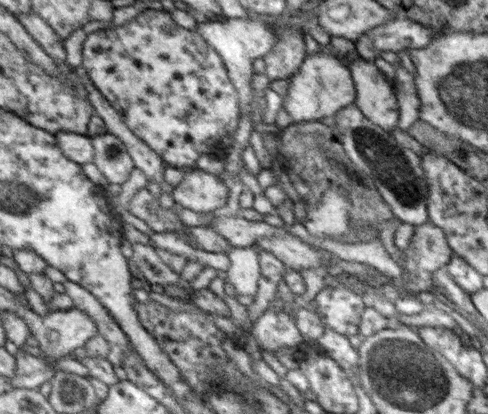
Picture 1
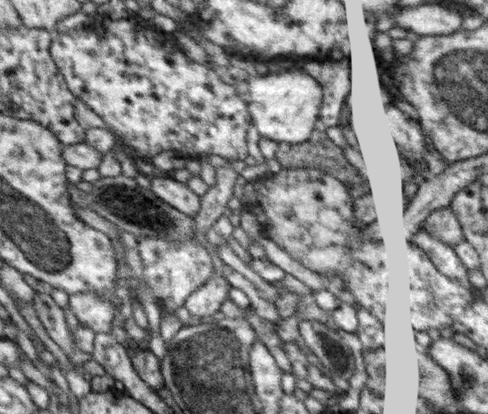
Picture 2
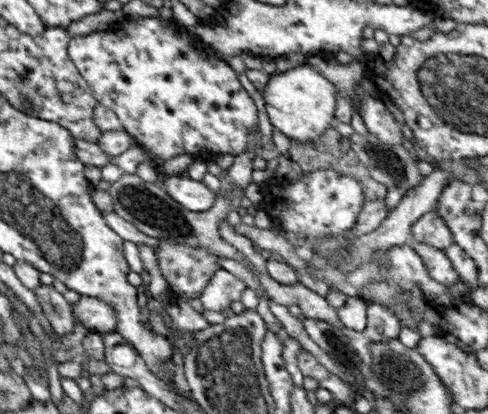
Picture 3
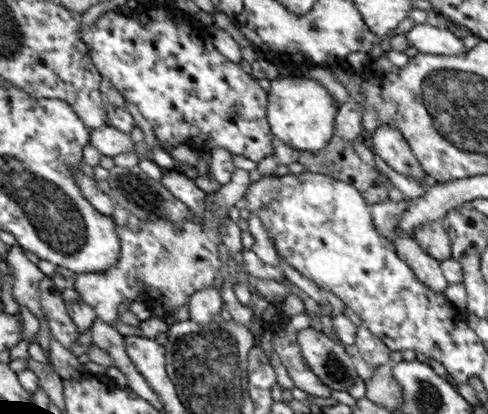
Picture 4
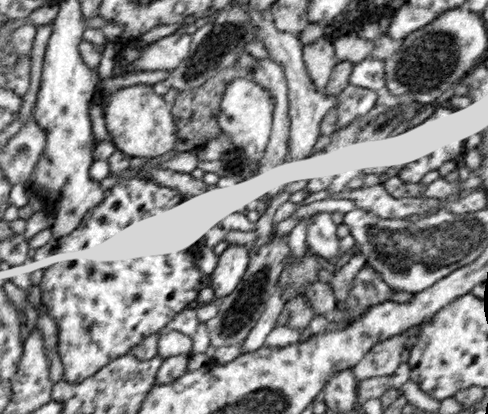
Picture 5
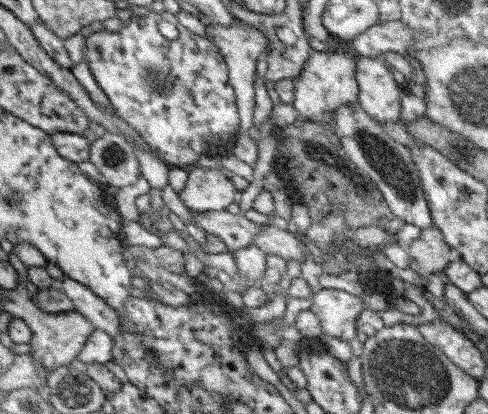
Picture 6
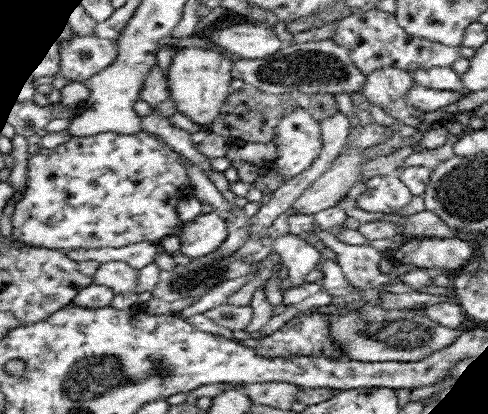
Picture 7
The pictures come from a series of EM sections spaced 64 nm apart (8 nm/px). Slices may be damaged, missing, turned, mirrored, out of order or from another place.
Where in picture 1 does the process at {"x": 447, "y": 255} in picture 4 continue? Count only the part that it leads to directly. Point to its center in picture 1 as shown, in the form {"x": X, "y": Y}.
{"x": 429, "y": 251}

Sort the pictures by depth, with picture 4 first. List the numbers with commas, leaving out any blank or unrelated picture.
4, 2, 3, 5, 7, 1, 6

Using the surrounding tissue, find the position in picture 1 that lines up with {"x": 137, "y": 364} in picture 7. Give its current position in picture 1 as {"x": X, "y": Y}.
{"x": 55, "y": 224}

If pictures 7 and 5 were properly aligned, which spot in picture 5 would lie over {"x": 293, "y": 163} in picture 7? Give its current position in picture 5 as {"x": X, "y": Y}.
{"x": 258, "y": 133}

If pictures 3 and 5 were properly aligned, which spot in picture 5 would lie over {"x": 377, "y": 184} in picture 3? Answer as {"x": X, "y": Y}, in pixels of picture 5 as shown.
{"x": 233, "y": 60}

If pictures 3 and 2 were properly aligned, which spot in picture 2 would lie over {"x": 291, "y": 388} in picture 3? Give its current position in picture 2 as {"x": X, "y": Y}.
{"x": 281, "y": 388}

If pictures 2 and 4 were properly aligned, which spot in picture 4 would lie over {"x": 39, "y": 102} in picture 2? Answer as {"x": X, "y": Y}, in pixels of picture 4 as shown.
{"x": 68, "y": 83}

